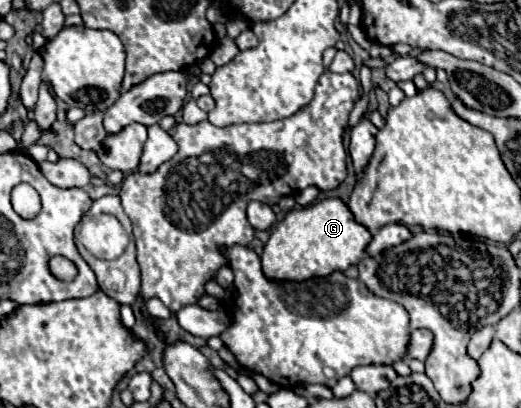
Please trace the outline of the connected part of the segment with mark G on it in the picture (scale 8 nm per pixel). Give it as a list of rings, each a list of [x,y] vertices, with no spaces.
[[[327,198],[311,206],[287,212],[287,218],[283,218],[273,228],[261,254],[263,274],[269,280],[303,282],[309,278],[329,276],[337,270],[345,272],[349,266],[359,262],[369,242],[369,230],[355,222],[351,210],[339,198]]]

